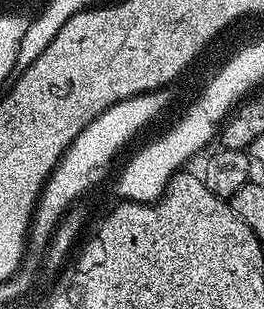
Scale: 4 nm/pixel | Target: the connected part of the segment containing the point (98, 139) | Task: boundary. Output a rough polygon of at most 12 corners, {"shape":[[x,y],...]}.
{"shape":[[165,88],[119,101],[71,142],[36,199],[28,270],[65,212],[171,104]]}

